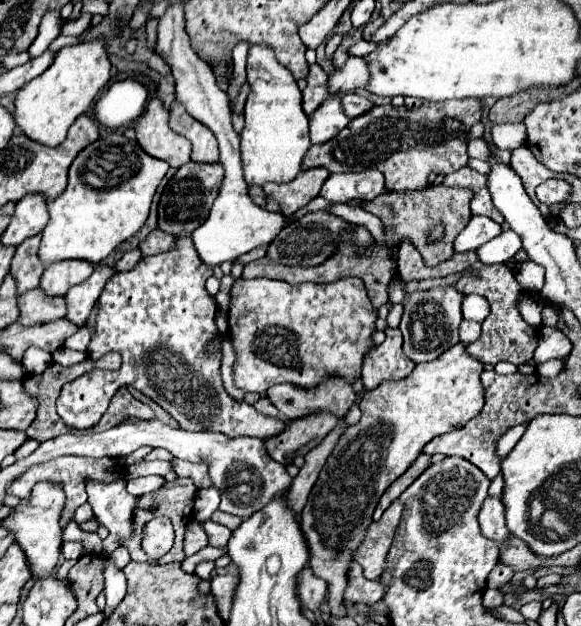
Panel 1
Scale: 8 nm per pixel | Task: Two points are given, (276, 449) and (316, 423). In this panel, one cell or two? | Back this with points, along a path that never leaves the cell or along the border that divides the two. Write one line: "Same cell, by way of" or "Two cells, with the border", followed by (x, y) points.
Same cell, by way of (290, 446)

